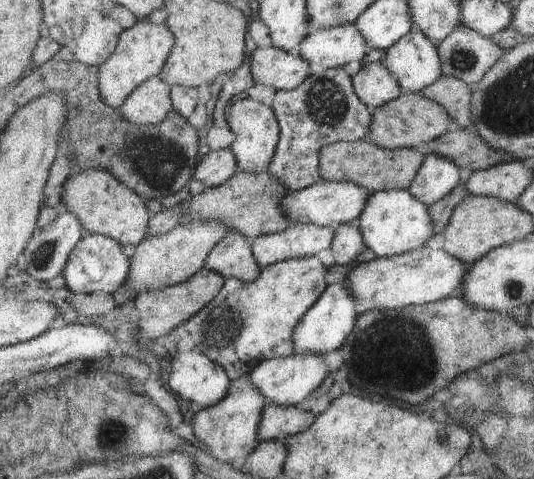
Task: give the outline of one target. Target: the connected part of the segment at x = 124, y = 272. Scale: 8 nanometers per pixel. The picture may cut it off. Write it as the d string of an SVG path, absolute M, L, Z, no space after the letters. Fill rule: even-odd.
M87 233L68 258L62 276L66 281L66 287L72 292L121 296L121 290L128 279L130 268L130 258L124 253L119 241L102 234Z

